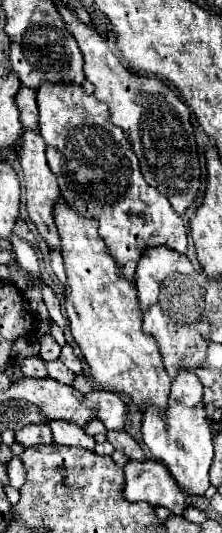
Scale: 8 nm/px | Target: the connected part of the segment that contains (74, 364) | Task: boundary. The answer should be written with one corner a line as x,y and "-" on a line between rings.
64,344
62,354
60,354
60,360
62,360
74,374
80,374
80,372
82,372
82,362
78,360
78,356
74,354
74,350
72,350
70,344

